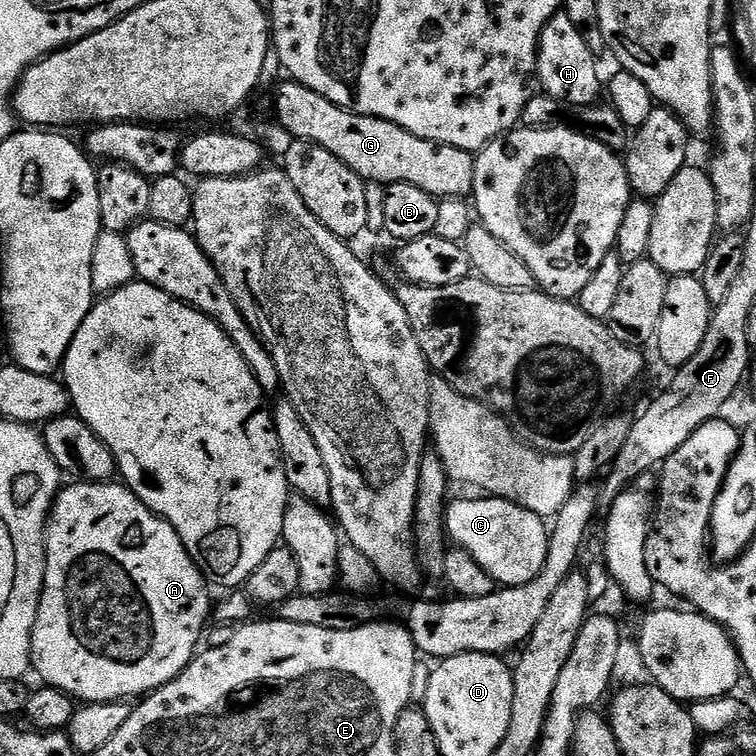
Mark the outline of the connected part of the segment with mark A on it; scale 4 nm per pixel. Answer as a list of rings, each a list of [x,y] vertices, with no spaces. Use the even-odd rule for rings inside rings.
[[[72,482],[72,485],[61,487],[56,501],[52,503],[52,511],[48,513],[48,531],[44,534],[44,553],[46,554],[46,570],[44,571],[44,589],[40,595],[38,614],[34,618],[32,631],[32,663],[33,673],[41,676],[43,683],[49,688],[57,688],[84,704],[114,704],[128,702],[135,698],[143,698],[155,692],[163,684],[169,684],[180,671],[197,655],[206,632],[208,616],[210,620],[210,604],[208,608],[209,581],[200,573],[200,567],[190,558],[182,538],[160,516],[148,509],[145,504],[123,482]]]

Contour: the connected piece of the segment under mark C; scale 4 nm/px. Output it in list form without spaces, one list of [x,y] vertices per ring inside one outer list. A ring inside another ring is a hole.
[[[480,498],[484,500],[456,500],[449,503],[446,513],[448,539],[455,547],[466,549],[496,579],[500,586],[519,586],[530,582],[542,570],[548,556],[549,525],[538,515],[509,500],[499,498]]]

